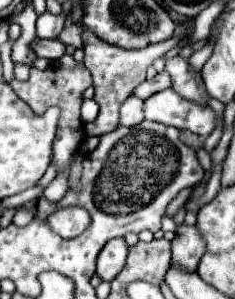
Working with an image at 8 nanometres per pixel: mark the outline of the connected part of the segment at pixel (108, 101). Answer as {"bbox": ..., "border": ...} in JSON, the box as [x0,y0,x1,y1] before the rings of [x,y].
{"bbox":[81,23,179,136],"border":[[[81,23],[81,29],[83,29],[83,53],[85,53],[83,63],[91,71],[93,87],[95,87],[93,99],[100,107],[97,118],[85,125],[85,131],[87,136],[100,136],[115,130],[119,126],[120,107],[122,103],[133,93],[133,89],[139,83],[145,81],[147,67],[157,57],[161,57],[169,49],[173,49],[177,45],[179,37],[167,39],[167,41],[157,43],[157,45],[149,45],[145,49],[123,49],[123,47],[115,47],[115,45],[109,45],[109,43],[101,41],[93,33],[89,33],[83,23]]]}

